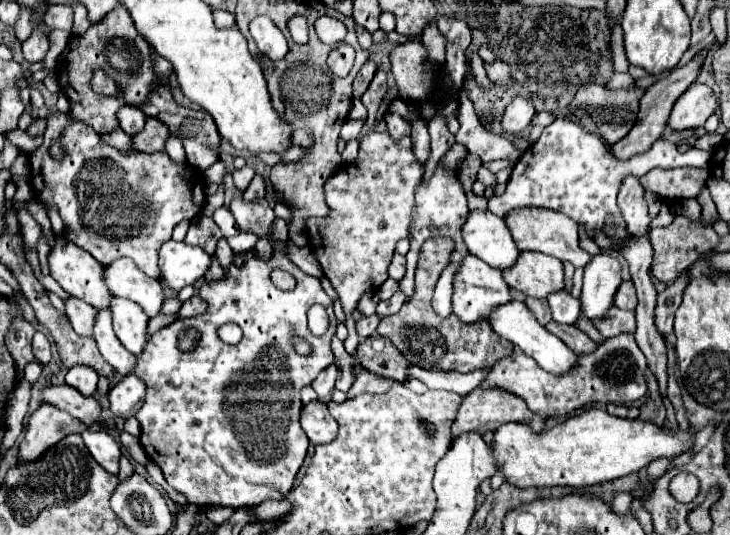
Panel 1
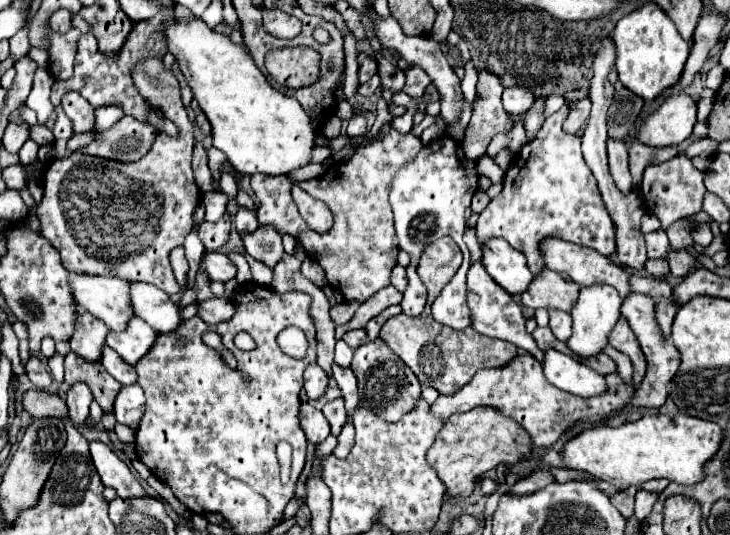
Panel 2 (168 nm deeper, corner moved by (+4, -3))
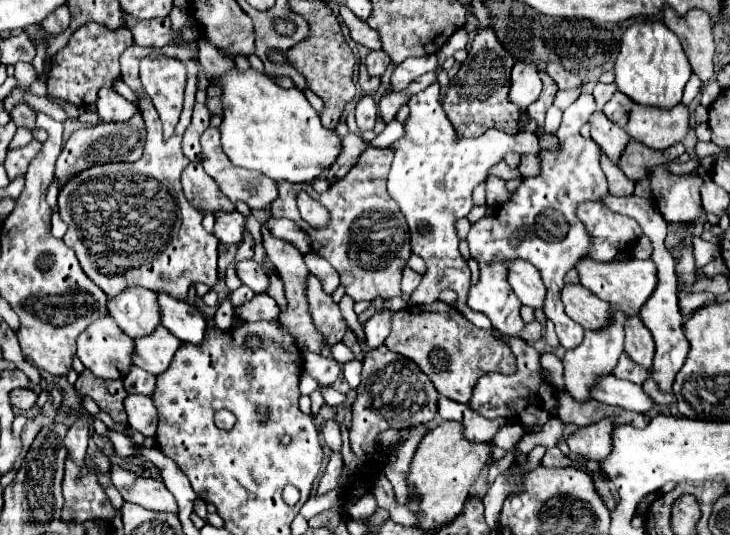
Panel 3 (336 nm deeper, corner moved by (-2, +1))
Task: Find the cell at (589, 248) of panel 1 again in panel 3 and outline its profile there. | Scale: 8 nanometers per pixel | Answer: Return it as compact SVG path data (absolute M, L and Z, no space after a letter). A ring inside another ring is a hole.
M678 292L678 306L680 306L680 314L686 318L690 318L690 314L694 310L698 310L700 306L712 302L714 296L708 294L708 292L702 292L702 294L694 294L694 292Z

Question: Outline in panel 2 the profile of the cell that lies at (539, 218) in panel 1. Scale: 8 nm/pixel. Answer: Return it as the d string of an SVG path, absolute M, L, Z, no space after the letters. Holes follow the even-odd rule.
M542 240L542 258L546 260L546 266L556 272L564 272L570 276L572 282L578 286L594 286L594 284L608 284L618 290L622 298L630 294L630 274L616 262L612 262L608 256L602 256L598 252L590 252L590 248L582 248L578 244L570 244L566 240Z

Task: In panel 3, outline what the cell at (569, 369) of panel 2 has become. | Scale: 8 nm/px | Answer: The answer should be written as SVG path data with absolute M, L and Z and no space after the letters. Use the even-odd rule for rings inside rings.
M604 376L596 388L592 388L592 398L610 406L620 406L624 410L634 410L646 414L652 408L652 400L636 384L628 384L616 376Z

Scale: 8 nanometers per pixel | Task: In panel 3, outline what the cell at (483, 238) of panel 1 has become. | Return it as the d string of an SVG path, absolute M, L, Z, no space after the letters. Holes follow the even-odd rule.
M510 260L504 264L508 268L508 284L520 302L530 308L542 308L546 288L540 280L540 272L528 264L528 260Z

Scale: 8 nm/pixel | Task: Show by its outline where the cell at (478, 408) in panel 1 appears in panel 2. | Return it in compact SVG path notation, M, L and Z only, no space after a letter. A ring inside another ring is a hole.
M474 408L468 414L452 414L436 434L426 460L446 484L448 498L458 504L474 492L474 484L500 464L516 464L530 456L530 438L514 420L488 408Z

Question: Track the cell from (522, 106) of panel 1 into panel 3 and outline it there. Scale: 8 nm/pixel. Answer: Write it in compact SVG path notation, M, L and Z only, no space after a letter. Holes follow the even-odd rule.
M516 62L510 76L510 100L518 108L526 110L540 96L540 90L542 90L542 82L538 70L532 64Z

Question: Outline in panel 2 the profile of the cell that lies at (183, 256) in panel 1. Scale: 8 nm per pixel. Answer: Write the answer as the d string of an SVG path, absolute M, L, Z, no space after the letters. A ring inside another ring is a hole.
M208 252L202 260L202 270L210 280L228 282L236 278L234 262L226 254L220 254L220 252Z

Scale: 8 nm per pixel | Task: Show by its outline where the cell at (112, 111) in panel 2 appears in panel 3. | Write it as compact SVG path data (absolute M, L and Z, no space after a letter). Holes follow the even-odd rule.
M102 88L98 92L98 100L96 100L96 108L98 108L98 116L102 122L126 122L130 120L138 110L132 102L128 102L126 98L122 98L118 92Z

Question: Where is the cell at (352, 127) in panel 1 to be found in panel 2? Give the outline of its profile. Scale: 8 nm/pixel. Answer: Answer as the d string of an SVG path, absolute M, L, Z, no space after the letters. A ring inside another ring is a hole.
M356 114L356 116L352 116L350 118L350 122L348 122L348 136L364 136L368 132L368 128L366 128L366 118L362 116L362 114Z

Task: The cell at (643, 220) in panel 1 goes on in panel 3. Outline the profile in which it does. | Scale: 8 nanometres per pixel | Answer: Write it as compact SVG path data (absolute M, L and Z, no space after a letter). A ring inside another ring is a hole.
M594 112L590 116L590 124L592 124L592 138L600 144L602 152L614 162L618 164L626 144L630 142L630 136L626 130L622 130L620 126L612 124L602 112Z

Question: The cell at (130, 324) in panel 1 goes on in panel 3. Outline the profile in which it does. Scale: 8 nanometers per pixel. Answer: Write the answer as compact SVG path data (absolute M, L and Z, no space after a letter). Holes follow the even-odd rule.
M160 326L156 328L156 332L152 332L152 336L134 340L134 344L136 350L132 352L132 362L138 368L158 376L170 366L172 356L180 346L180 340L176 340L176 336L172 336L164 326Z

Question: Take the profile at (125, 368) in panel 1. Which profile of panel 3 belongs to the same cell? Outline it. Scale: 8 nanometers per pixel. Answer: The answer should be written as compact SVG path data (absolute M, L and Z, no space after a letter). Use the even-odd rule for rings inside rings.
M138 366L130 368L130 370L128 370L128 376L124 376L124 388L126 388L126 392L152 396L154 386L156 386L156 376L140 370Z

